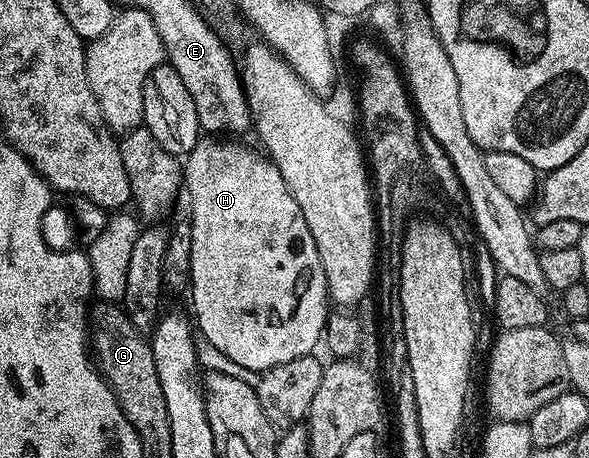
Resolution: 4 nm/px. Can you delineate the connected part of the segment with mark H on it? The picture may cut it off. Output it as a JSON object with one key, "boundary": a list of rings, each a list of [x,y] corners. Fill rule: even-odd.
{"boundary":[[[201,137],[183,159],[183,191],[189,194],[189,203],[193,206],[191,214],[191,265],[189,266],[189,283],[193,287],[193,311],[195,327],[200,338],[210,343],[225,359],[230,359],[242,372],[260,373],[275,365],[283,365],[287,361],[295,361],[295,357],[314,354],[318,349],[317,342],[322,342],[325,324],[331,314],[329,286],[323,273],[323,265],[319,261],[319,249],[315,249],[315,237],[311,237],[311,229],[307,229],[307,221],[303,221],[303,213],[291,197],[279,169],[268,155],[260,150],[252,151],[245,143],[236,143],[233,137]]]}

